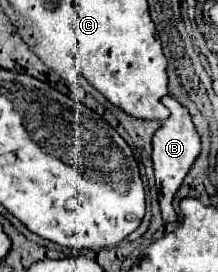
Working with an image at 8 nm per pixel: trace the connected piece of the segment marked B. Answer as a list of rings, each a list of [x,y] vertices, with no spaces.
[[[164,96],[162,104],[170,110],[170,118],[162,124],[162,128],[154,134],[154,140],[152,140],[152,146],[154,146],[154,152],[152,152],[152,162],[154,162],[154,174],[156,174],[156,180],[160,184],[160,208],[162,208],[162,218],[164,222],[176,222],[178,220],[178,214],[172,206],[172,200],[182,184],[182,180],[186,178],[186,174],[190,172],[194,160],[198,158],[200,150],[202,150],[202,144],[200,144],[200,134],[196,130],[196,126],[192,124],[192,118],[188,114],[188,108],[184,108],[176,98],[172,96]]]

